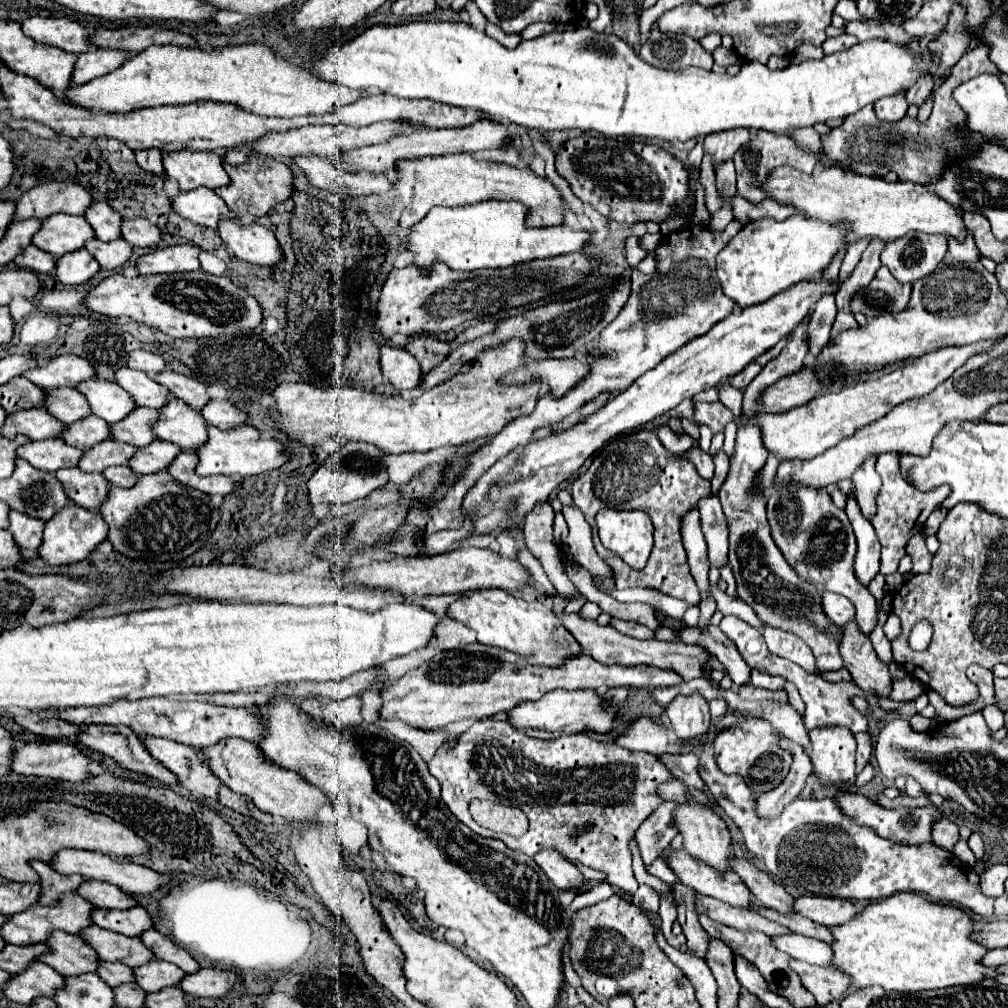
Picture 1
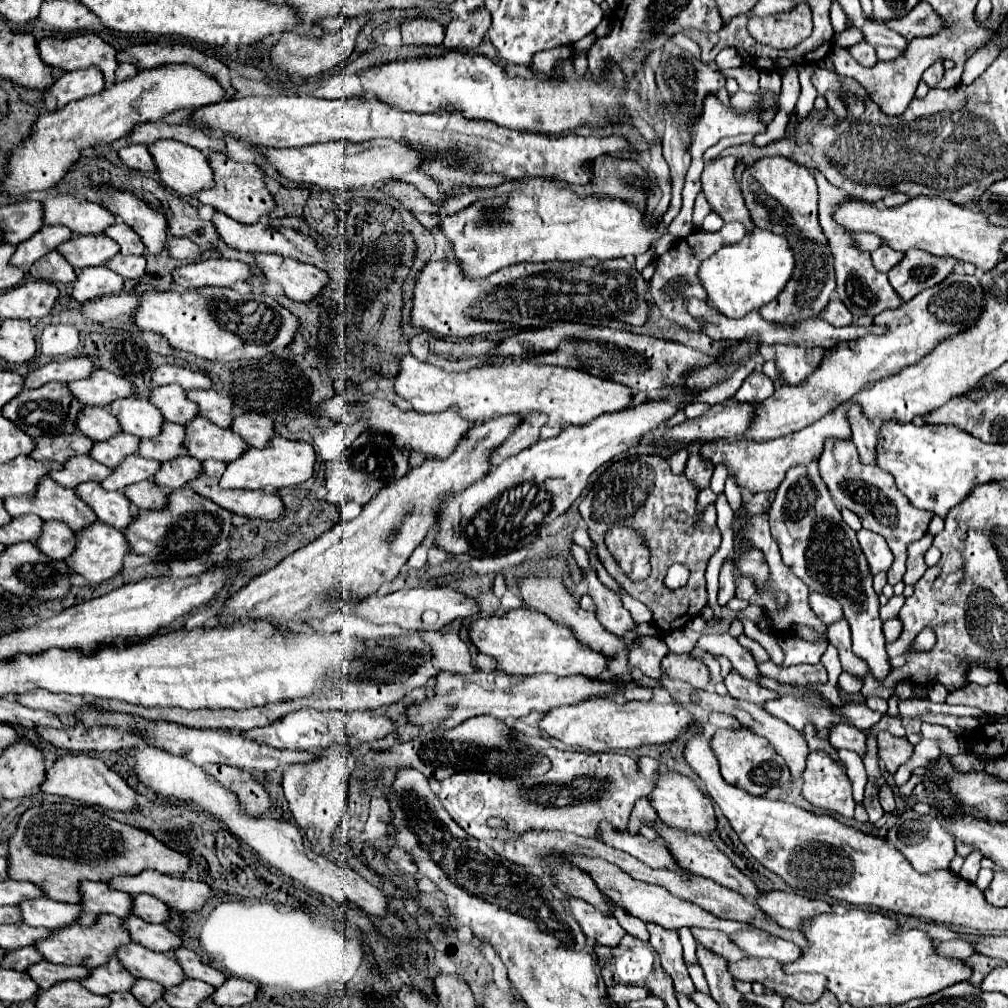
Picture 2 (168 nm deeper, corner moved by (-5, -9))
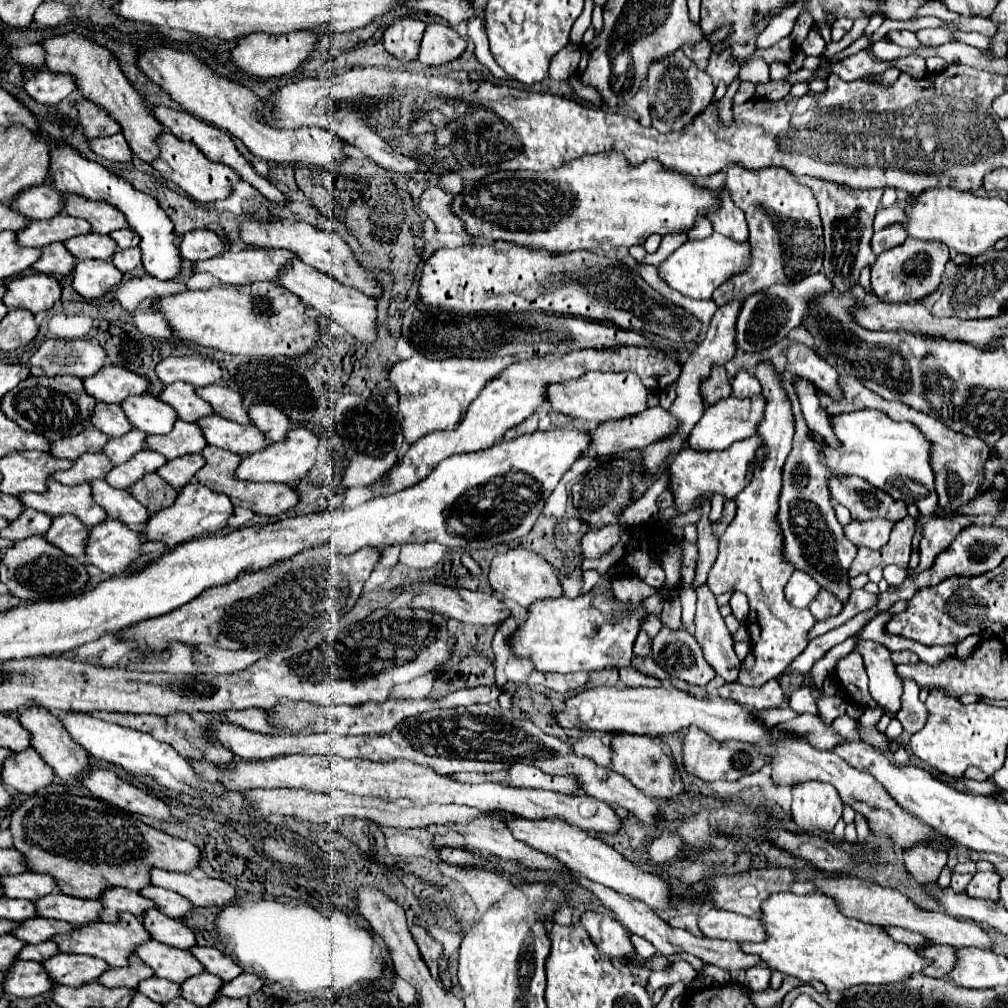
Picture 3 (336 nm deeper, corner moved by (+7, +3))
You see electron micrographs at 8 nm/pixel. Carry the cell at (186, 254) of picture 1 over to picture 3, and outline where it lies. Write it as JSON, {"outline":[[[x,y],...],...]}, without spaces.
{"outline":[[[227,250],[209,260],[193,262],[193,272],[209,272],[221,284],[241,286],[257,280],[275,280],[279,268],[289,264],[295,256],[289,250]]]}

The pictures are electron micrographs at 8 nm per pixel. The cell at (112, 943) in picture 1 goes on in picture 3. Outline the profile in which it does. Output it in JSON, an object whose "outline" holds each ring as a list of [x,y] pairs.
{"outline":[[[155,940],[135,946],[135,954],[149,968],[153,968],[157,978],[165,978],[165,980],[171,980],[177,984],[181,984],[185,978],[191,978],[191,976],[203,972],[203,966],[193,956],[189,956],[187,950],[171,948],[167,944],[159,944]]]}

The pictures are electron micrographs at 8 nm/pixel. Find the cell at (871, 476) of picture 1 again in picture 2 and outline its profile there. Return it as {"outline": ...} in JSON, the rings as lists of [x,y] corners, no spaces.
{"outline":[[[853,406],[853,410],[849,410],[849,424],[853,426],[853,444],[859,450],[861,462],[863,464],[875,464],[875,444],[877,444],[877,426],[873,422],[865,422],[865,418],[861,418],[861,410],[857,410],[857,406]]]}

